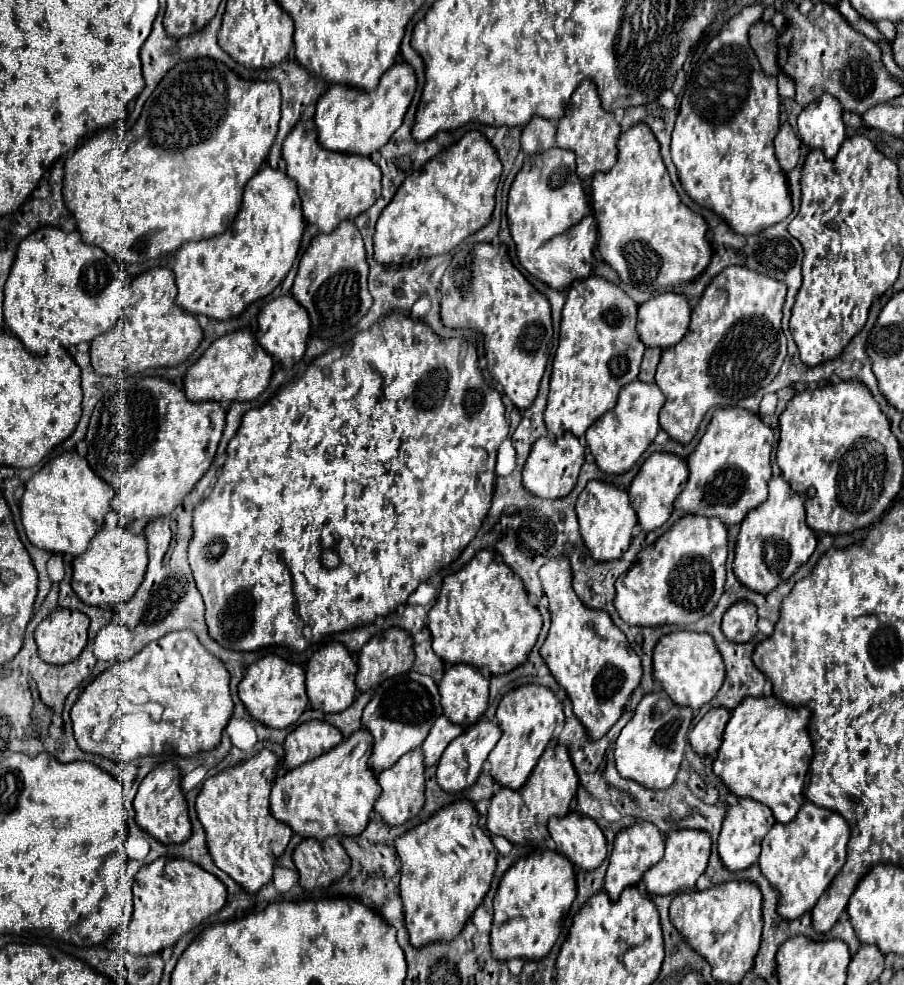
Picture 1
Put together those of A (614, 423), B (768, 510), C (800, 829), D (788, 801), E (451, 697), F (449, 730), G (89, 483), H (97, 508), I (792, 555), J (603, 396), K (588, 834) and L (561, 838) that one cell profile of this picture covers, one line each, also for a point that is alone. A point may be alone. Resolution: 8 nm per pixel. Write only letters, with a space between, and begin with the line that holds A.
A
B I
C
D
E
F
G H
J
K L

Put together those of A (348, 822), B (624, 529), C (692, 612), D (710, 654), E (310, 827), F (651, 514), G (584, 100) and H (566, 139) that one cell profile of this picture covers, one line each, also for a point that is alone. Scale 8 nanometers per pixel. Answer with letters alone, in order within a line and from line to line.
A E
B
C
D
F
G H

